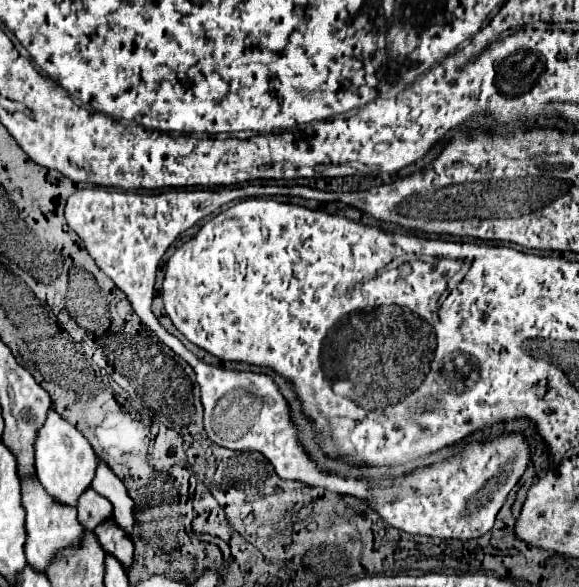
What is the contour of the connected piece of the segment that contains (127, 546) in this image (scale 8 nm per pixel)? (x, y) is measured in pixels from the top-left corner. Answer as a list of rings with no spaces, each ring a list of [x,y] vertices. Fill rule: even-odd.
[[[111,518],[111,522],[103,522],[103,526],[97,526],[95,534],[97,534],[103,550],[117,556],[127,570],[133,562],[133,542],[125,534],[125,530]]]

